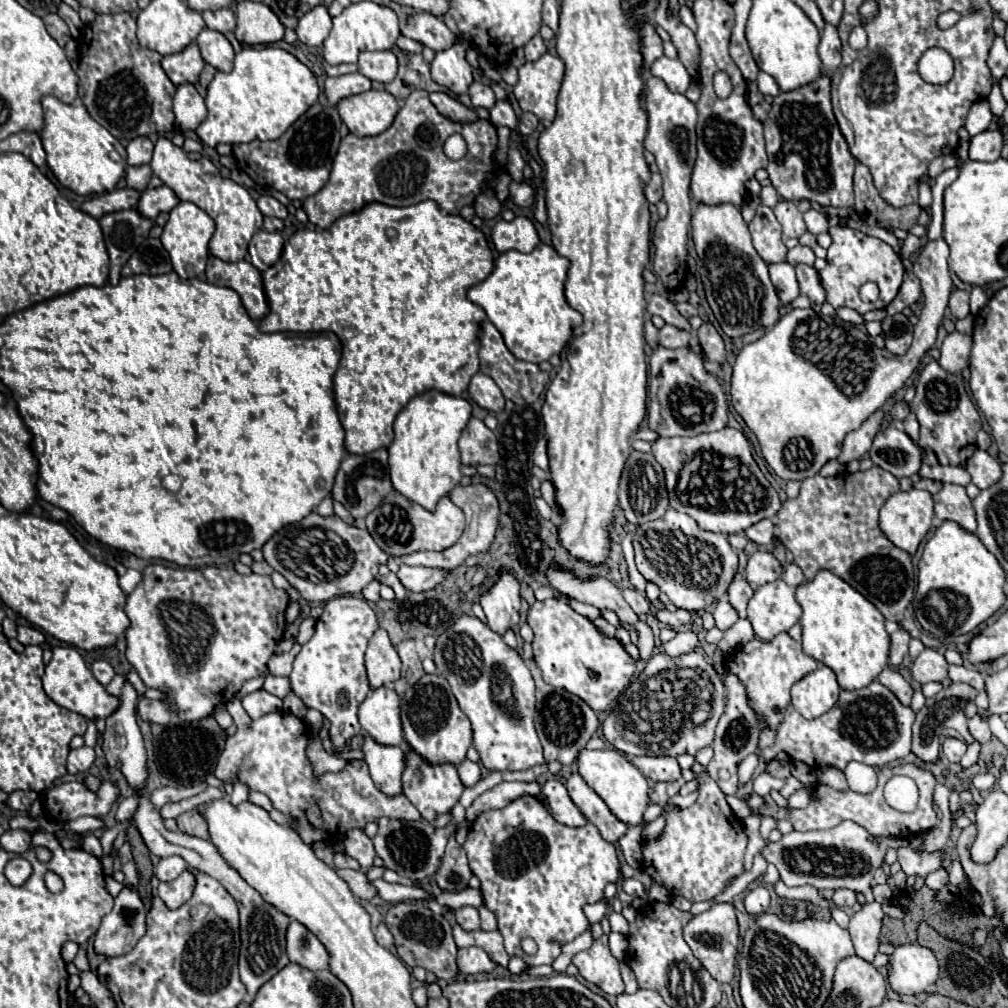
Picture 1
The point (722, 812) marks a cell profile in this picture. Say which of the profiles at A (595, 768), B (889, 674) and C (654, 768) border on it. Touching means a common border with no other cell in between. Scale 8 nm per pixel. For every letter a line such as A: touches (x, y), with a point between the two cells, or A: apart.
A: touches (648, 796)
B: apart
C: touches (671, 781)

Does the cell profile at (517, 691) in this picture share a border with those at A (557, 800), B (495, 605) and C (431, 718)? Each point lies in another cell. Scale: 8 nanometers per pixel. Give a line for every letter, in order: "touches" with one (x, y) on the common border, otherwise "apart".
A: apart
B: touches (492, 629)
C: touches (458, 705)

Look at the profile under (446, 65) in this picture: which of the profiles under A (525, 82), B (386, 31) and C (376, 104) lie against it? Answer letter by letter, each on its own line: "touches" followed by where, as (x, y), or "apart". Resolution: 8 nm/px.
A: apart
B: apart
C: apart

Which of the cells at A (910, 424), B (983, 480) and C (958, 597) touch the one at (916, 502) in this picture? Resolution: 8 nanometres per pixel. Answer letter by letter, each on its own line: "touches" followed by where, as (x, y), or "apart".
A: apart
B: apart
C: touches (927, 537)

